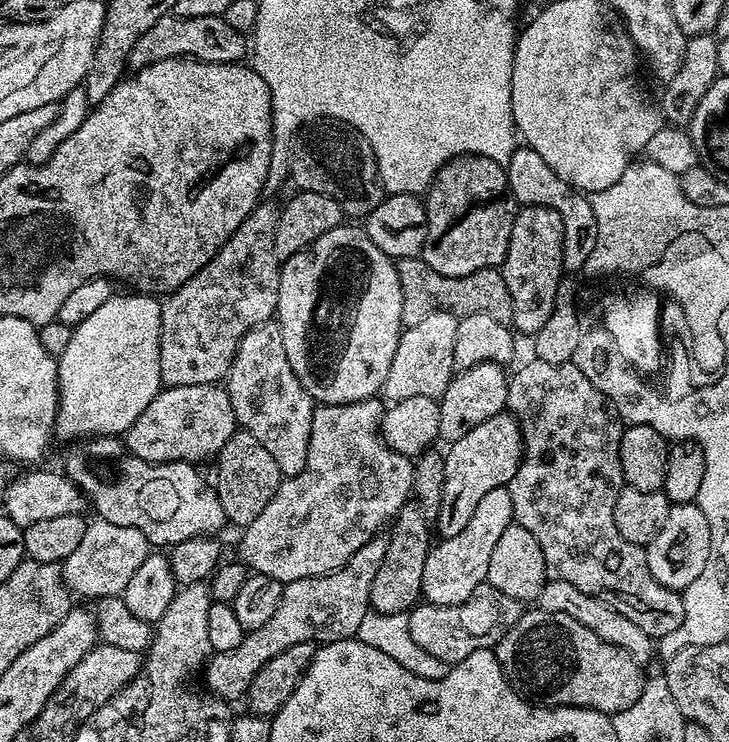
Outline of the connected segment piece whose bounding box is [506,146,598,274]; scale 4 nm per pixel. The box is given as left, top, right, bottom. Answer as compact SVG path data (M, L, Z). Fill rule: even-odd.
M527 146L517 147L508 160L509 191L524 206L545 205L554 209L563 220L564 226L564 258L563 266L567 273L576 274L583 271L585 262L594 252L598 240L598 224L591 199L580 189L560 178L542 156Z

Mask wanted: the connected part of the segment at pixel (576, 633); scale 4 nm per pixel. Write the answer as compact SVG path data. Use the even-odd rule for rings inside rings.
M539 606L533 612L525 611L516 625L500 639L494 651L509 677L528 684L532 692L537 692L549 705L570 708L593 708L596 712L613 714L633 706L643 692L646 681L641 661L636 660L626 650L598 638L594 630L588 630L570 614L548 612Z

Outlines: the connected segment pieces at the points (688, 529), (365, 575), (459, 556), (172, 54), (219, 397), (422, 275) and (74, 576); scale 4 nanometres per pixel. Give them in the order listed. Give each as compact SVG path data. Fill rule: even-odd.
M696 503L675 504L665 526L647 545L647 560L650 562L651 573L658 582L676 591L683 591L702 574L706 562L712 555L712 539L710 524L700 506Z
M383 535L375 536L344 568L334 570L325 576L298 578L284 585L282 602L266 626L245 635L242 646L234 646L232 652L218 652L211 657L210 668L216 671L215 695L225 702L233 702L247 697L250 686L262 666L270 658L278 658L282 650L290 646L316 642L347 640L360 631L362 622L370 611L370 588L374 586L374 574L382 566L386 554L387 539Z
M507 487L490 490L490 494L478 502L470 522L466 522L463 530L433 543L428 552L426 567L422 570L423 599L438 606L458 606L468 601L480 589L480 585L487 581L494 546L502 532L513 524L514 517L514 502Z
M169 14L158 18L158 22L154 22L154 26L150 26L150 30L146 30L146 34L142 34L138 42L134 42L134 50L128 63L133 69L145 68L154 62L181 58L205 60L215 64L234 64L243 61L249 52L250 44L245 33L234 30L234 26L230 26L230 22L226 22L223 16L184 18Z
M219 383L195 384L177 388L165 387L163 391L157 391L153 395L150 406L146 406L146 410L142 410L142 414L138 414L136 421L122 436L129 452L142 458L146 463L173 464L179 460L200 462L196 460L204 460L207 456L215 457L226 446L227 440L238 431L238 421L228 397L227 387L221 386Z
M423 259L395 261L398 280L402 286L402 325L404 328L418 326L422 318L431 312L451 312L453 316L490 314L506 325L512 324L512 300L500 268L483 268L465 276L443 276L438 270L430 270Z
M105 520L91 521L81 545L63 562L64 581L75 595L93 600L120 596L145 558L150 555L146 536L137 527L116 526Z

